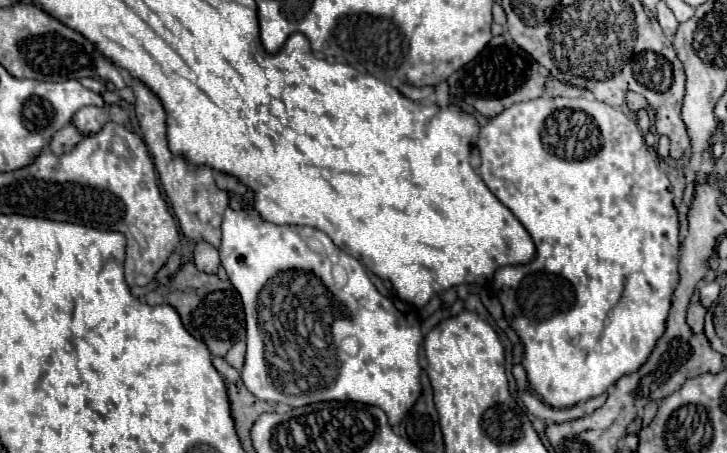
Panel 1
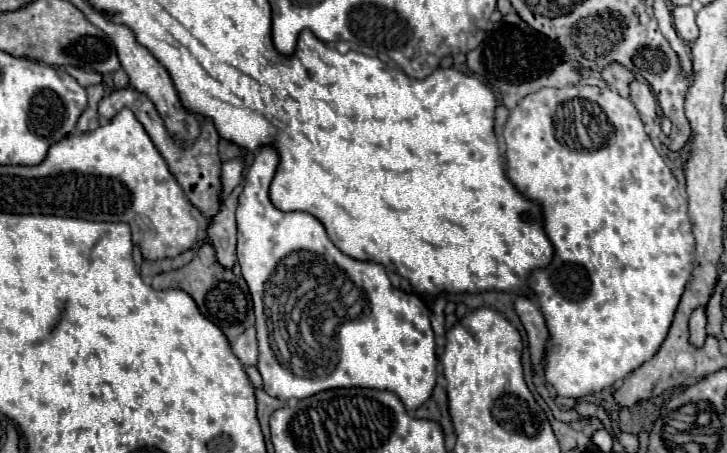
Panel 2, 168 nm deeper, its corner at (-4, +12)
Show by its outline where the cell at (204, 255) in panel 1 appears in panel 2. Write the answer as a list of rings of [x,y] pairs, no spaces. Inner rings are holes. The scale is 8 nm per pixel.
[[[230,194],[222,202],[222,210],[216,214],[208,228],[208,236],[216,248],[218,262],[226,268],[232,268],[236,264],[236,204],[238,194]]]

